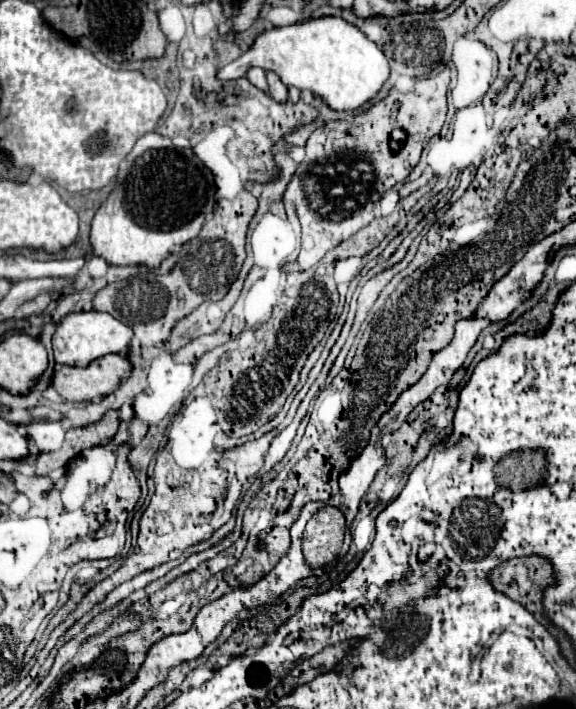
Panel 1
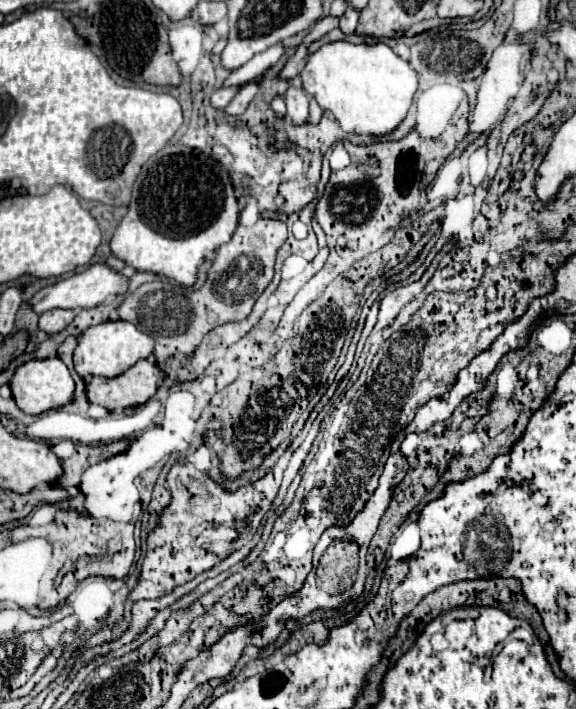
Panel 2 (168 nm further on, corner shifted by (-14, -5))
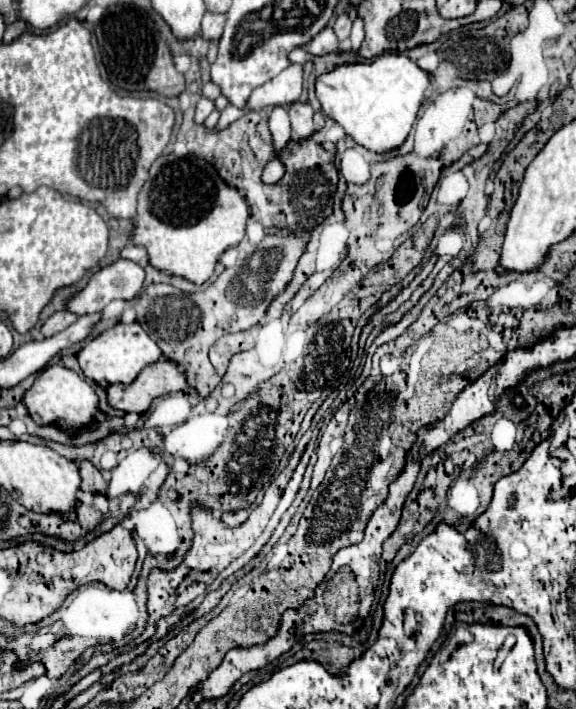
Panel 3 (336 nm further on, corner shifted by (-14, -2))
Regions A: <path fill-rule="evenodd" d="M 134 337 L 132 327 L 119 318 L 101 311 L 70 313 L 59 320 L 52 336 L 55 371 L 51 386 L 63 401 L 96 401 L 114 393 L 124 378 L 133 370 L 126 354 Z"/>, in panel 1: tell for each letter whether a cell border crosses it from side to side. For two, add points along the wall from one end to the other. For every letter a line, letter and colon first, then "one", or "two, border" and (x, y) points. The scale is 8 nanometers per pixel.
A: two, border (118, 354), (104, 354), (95, 358), (84, 367), (56, 364)

